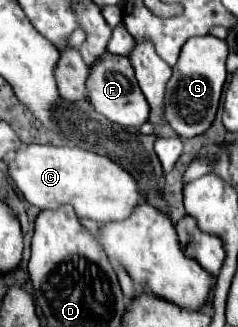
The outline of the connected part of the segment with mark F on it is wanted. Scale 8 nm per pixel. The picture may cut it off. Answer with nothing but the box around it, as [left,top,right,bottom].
[86,52,150,128]

